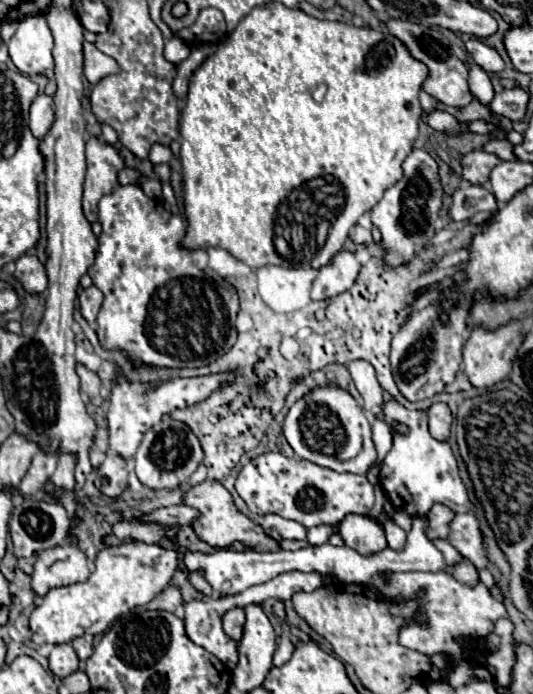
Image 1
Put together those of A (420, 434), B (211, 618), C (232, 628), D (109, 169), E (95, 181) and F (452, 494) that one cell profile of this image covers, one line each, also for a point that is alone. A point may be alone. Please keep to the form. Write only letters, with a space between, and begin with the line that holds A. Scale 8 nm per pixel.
A F
B
C
D E

